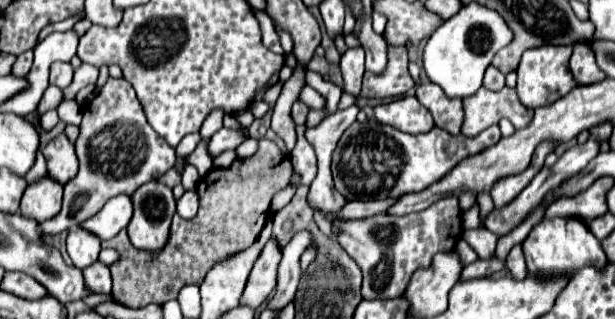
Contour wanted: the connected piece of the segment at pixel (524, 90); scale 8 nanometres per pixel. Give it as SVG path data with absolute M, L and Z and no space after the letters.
M544 44L542 48L530 48L522 54L522 60L516 68L518 72L518 84L516 84L516 92L518 98L524 106L528 108L538 108L538 106L546 106L556 102L558 98L566 96L574 86L576 80L568 68L568 60L572 56L572 48L570 46L554 46L554 44Z

